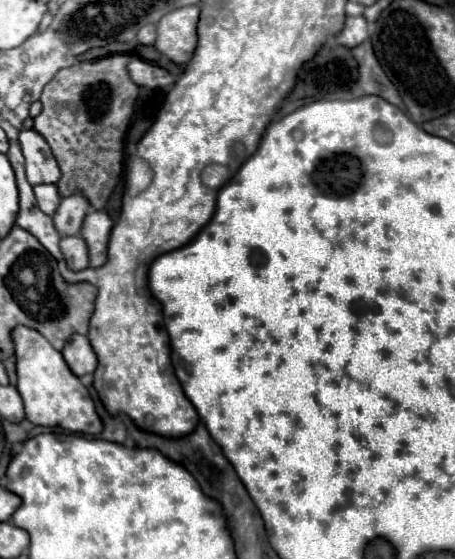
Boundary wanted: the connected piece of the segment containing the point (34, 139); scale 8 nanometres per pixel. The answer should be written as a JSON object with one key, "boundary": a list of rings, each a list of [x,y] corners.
{"boundary":[[[23,129],[19,141],[21,151],[25,155],[25,169],[29,183],[31,185],[57,183],[61,177],[61,169],[43,135],[39,135],[35,129]]]}

